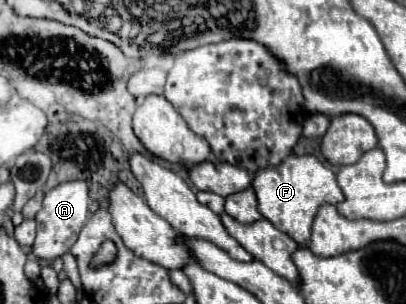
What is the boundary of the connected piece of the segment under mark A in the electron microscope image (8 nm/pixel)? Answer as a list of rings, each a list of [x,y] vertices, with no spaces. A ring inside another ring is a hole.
[[[66,181],[66,183],[60,183],[58,187],[54,187],[52,191],[48,191],[40,213],[36,215],[38,235],[32,245],[32,253],[38,259],[46,259],[46,261],[52,261],[52,259],[68,253],[70,247],[76,243],[76,237],[88,219],[88,203],[90,203],[88,185],[84,181]]]

